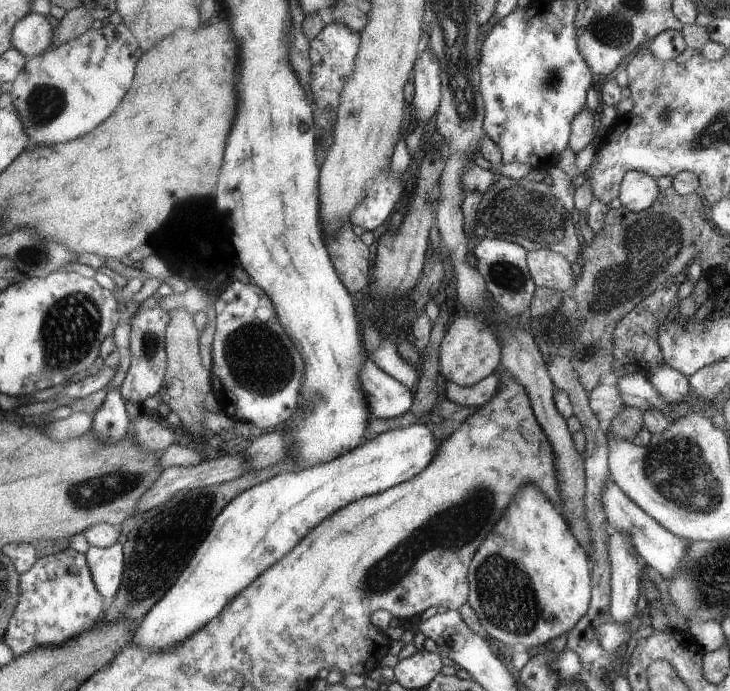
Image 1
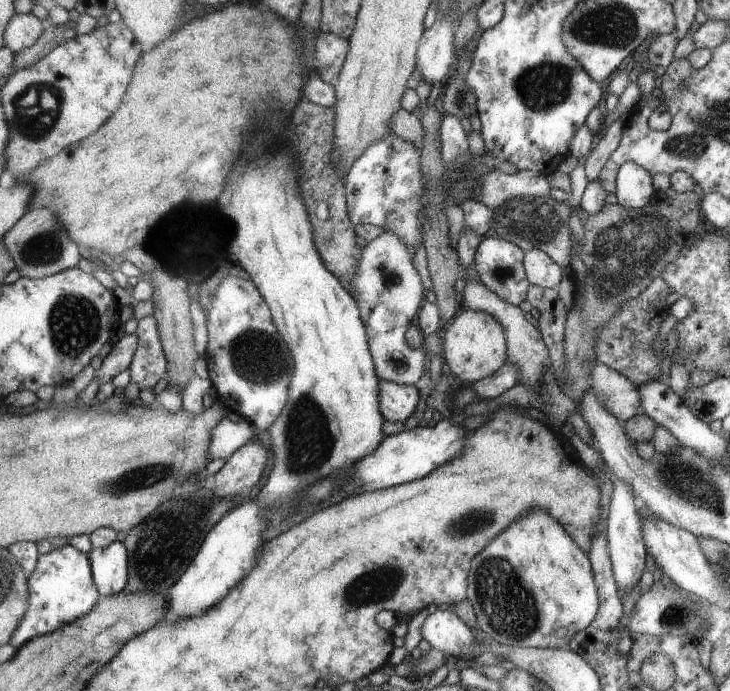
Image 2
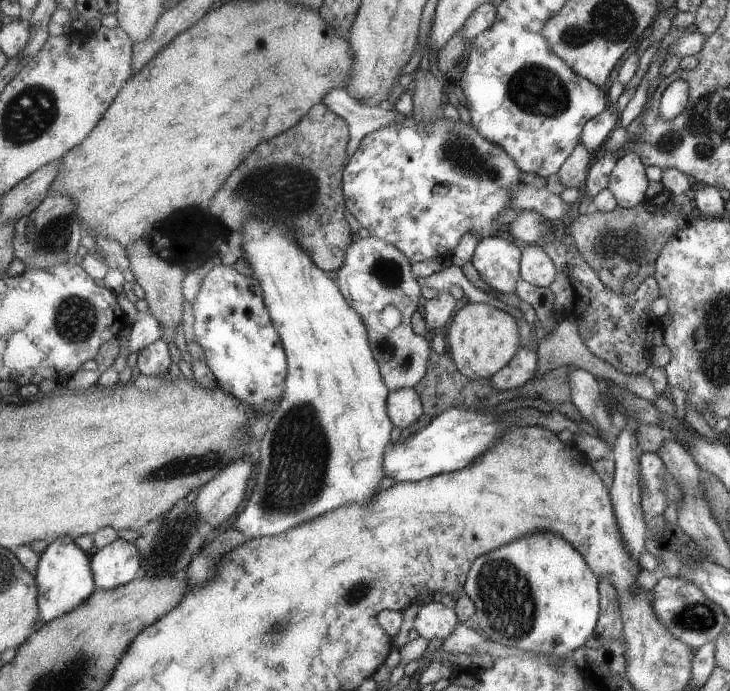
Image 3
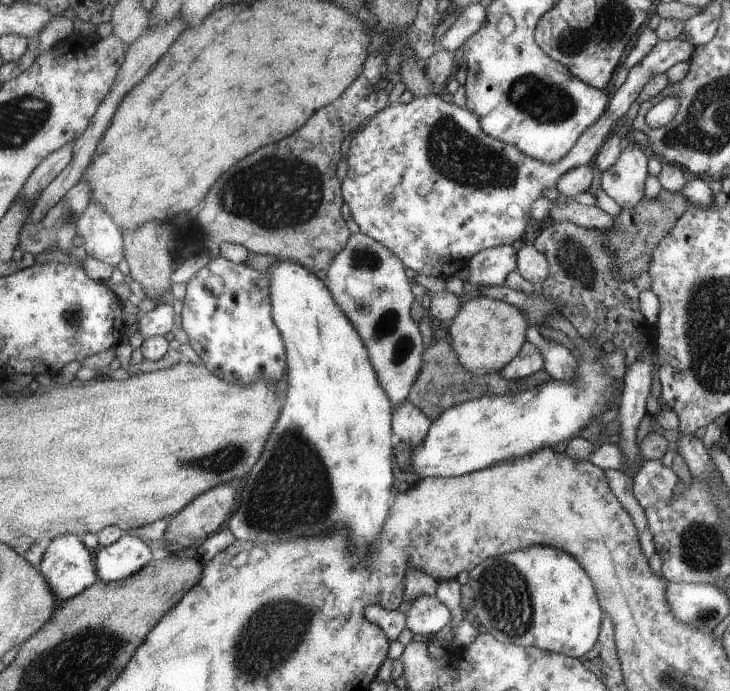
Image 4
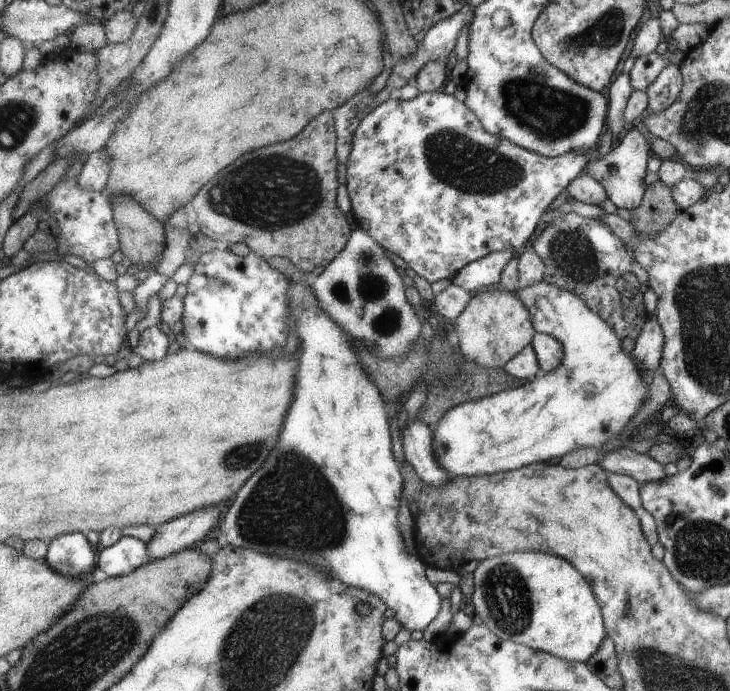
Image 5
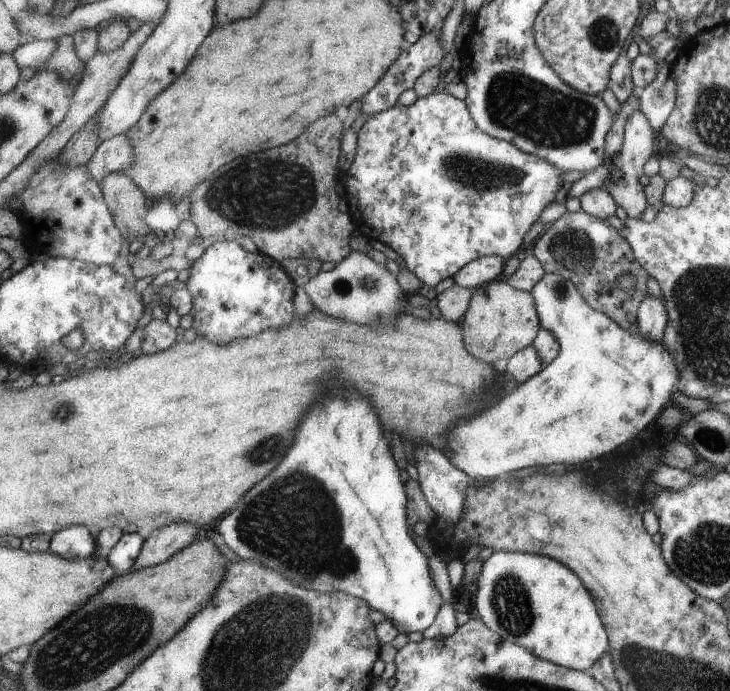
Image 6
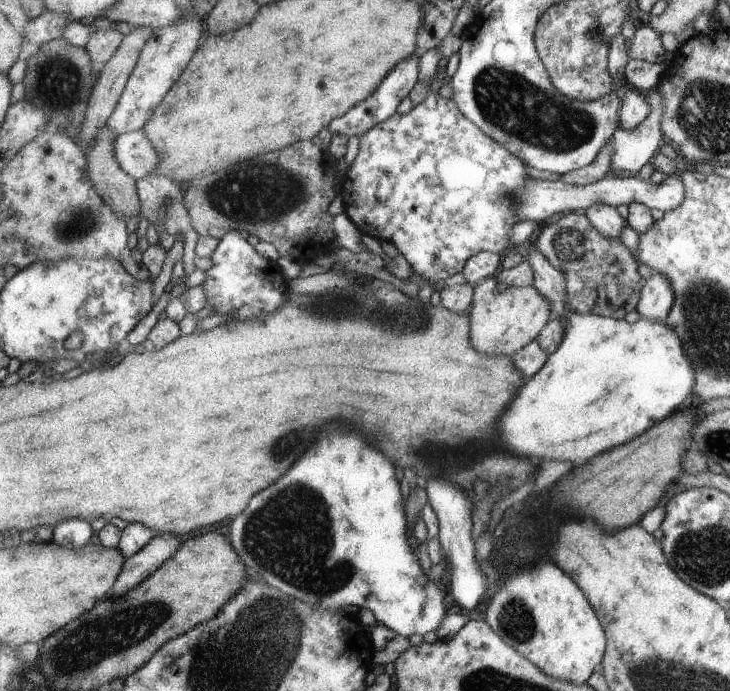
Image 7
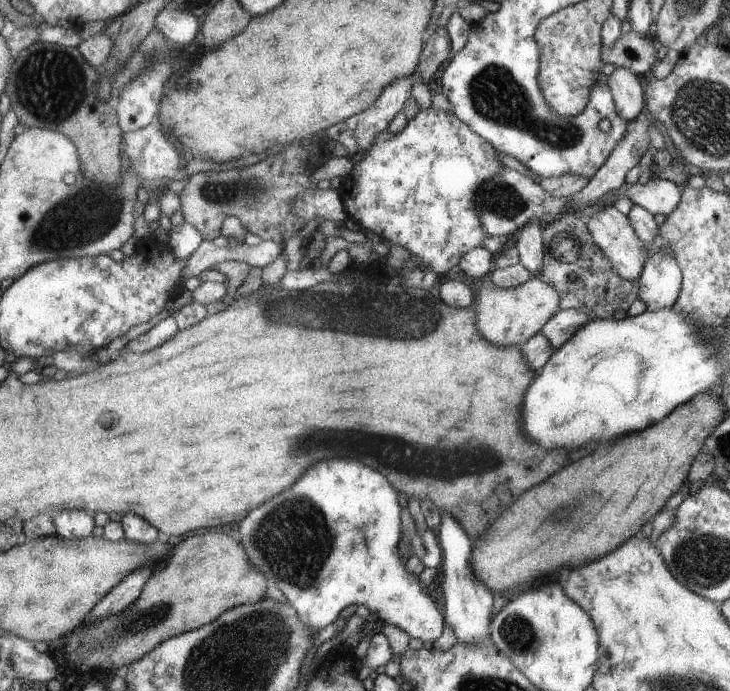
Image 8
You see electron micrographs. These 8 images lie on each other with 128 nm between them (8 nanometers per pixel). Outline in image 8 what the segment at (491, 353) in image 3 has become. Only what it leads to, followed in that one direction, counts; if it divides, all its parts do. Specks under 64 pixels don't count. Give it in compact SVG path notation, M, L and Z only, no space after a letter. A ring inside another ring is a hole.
M537 277L506 289L495 287L490 279L475 279L473 288L478 289L473 306L478 331L484 339L497 346L523 346L559 310L558 291Z

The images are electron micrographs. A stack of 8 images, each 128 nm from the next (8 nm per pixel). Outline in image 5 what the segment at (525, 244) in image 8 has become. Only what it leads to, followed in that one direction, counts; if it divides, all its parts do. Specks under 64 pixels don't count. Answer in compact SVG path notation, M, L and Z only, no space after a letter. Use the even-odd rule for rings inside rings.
M542 280L535 285L513 290L530 314L535 333L556 338L562 346L562 361L549 372L477 400L462 402L444 412L433 433L432 446L443 470L455 477L488 475L518 469L534 462L559 460L581 446L605 449L619 440L619 432L637 412L647 394L649 380L629 354L621 350L621 339L615 330L595 314L575 293L548 285Z

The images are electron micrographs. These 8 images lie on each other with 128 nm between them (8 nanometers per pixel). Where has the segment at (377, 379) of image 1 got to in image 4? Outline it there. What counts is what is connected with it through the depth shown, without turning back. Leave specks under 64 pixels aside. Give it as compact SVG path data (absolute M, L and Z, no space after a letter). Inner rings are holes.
M411 401L395 405L392 418L394 433L397 440L405 441L412 446L412 450L423 440L428 433L432 420L419 410Z

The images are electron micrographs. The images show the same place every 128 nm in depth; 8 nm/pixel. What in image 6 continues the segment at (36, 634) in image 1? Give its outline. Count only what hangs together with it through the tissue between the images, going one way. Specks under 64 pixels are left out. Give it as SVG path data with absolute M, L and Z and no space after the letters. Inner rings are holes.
M69 526L53 535L50 551L64 559L82 559L93 552L93 538L87 527Z

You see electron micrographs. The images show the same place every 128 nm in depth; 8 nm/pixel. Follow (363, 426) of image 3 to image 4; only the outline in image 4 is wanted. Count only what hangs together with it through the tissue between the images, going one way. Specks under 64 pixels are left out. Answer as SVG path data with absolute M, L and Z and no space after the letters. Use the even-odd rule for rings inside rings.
M276 259L274 265L266 268L265 274L270 282L270 306L271 314L275 326L281 334L284 346L287 346L287 394L283 398L283 414L279 414L279 422L275 422L275 430L267 436L262 454L254 462L254 466L249 470L247 482L241 488L239 494L239 504L237 504L228 519L225 527L233 534L234 538L240 541L252 543L283 542L283 540L293 540L299 536L319 536L327 530L333 530L337 524L345 524L349 528L349 538L353 544L353 550L361 552L362 559L370 553L367 544L373 544L373 540L378 540L381 524L385 516L389 514L391 506L391 429L393 428L390 399L387 398L386 391L382 389L380 382L377 382L378 375L374 368L371 368L370 358L367 358L367 349L358 331L351 324L347 315L338 307L333 295L326 287L326 283L321 282L315 273L307 270L306 266L301 266L298 262L289 259Z

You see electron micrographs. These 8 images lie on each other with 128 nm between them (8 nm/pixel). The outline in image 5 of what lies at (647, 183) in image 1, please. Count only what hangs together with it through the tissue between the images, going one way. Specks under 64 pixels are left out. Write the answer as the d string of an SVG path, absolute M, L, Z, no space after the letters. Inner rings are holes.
M633 126L619 138L617 143L613 144L610 151L603 158L597 161L589 158L583 173L589 173L597 182L602 184L603 190L606 192L606 198L617 208L629 211L639 206L647 185L644 176L647 174L645 163L650 156L649 151L650 146L647 140Z

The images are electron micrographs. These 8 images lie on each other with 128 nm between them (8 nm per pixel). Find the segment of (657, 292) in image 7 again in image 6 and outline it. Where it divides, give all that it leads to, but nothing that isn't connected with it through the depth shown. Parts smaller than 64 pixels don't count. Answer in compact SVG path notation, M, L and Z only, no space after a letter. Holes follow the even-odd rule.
M661 296L658 298L646 297L642 304L638 306L638 335L654 343L660 342L664 335L667 319Z

